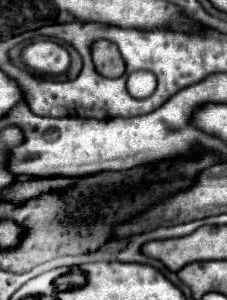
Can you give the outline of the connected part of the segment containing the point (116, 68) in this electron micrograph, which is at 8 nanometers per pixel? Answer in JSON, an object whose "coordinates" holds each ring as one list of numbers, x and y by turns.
{"coordinates":[[108,40,94,42,94,66,96,72,106,78,118,78,124,74,124,60,118,48]]}

